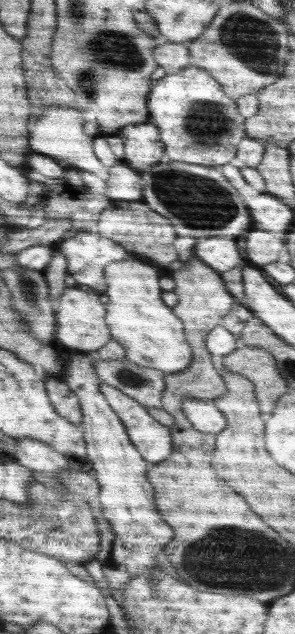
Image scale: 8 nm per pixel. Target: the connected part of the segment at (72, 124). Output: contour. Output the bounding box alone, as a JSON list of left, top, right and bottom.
[27,104,109,181]

